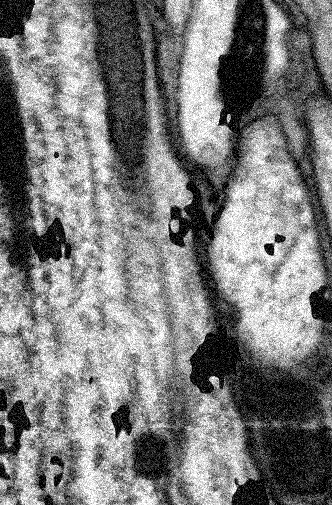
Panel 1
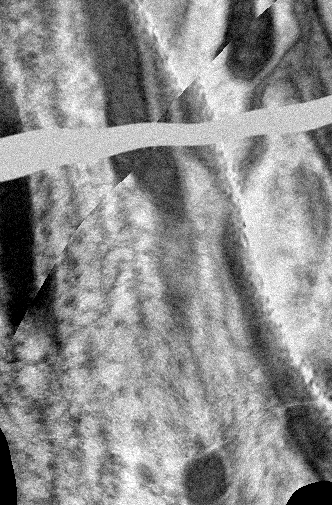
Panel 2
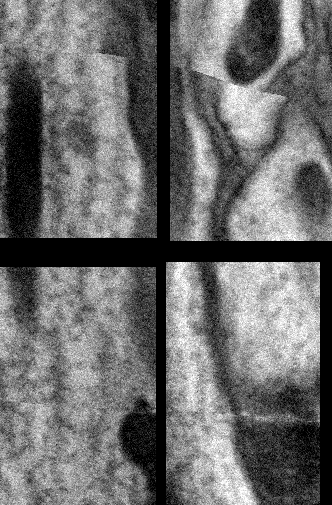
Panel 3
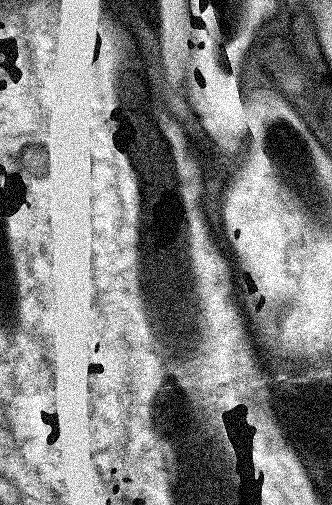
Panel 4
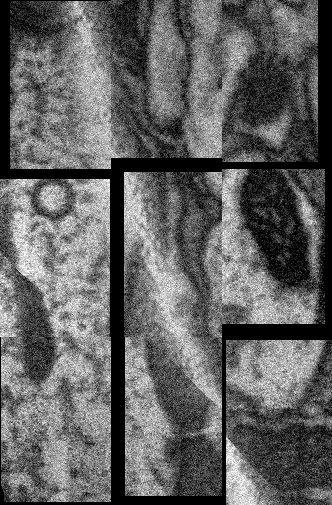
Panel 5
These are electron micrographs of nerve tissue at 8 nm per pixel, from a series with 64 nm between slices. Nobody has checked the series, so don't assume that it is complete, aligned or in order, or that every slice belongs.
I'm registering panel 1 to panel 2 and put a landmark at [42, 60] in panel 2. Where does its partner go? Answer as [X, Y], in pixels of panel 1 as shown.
[45, 63]

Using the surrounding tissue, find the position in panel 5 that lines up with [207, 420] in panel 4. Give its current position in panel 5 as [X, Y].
[216, 471]

